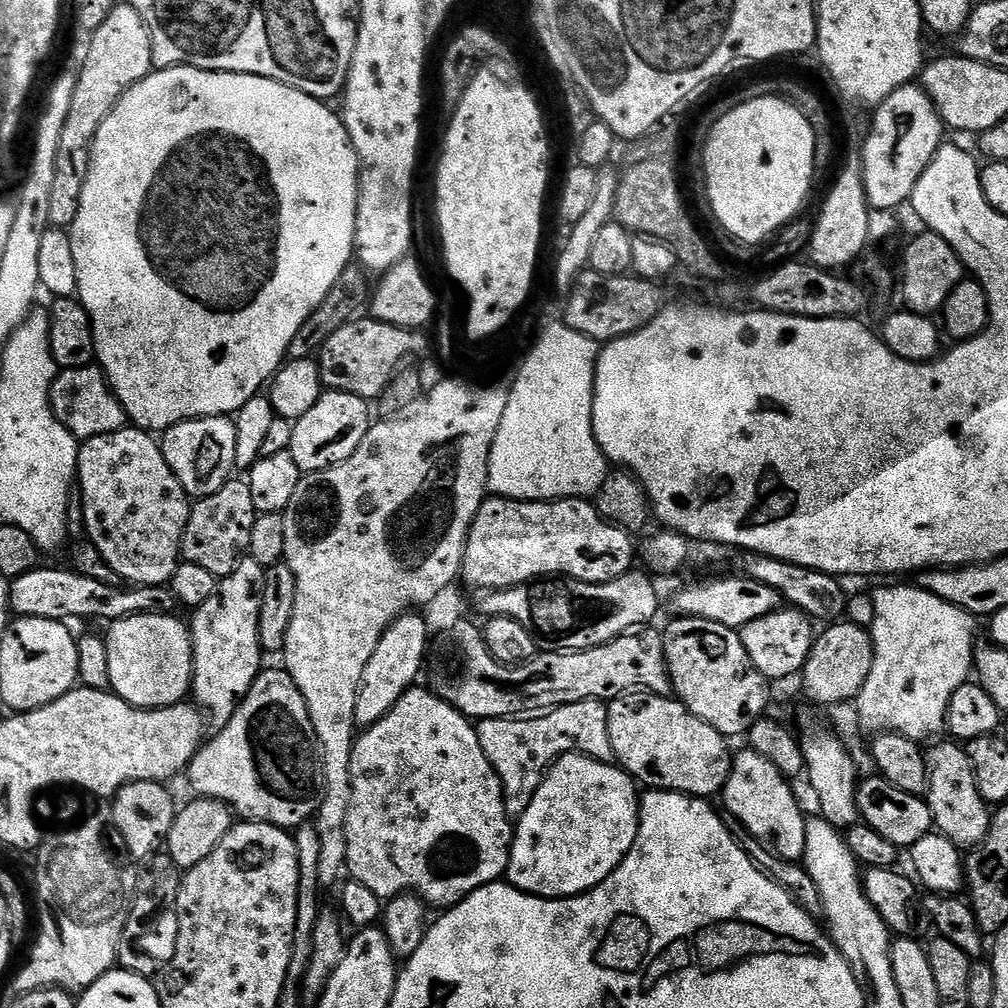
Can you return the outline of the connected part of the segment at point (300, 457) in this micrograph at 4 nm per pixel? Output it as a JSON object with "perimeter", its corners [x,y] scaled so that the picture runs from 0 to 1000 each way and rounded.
{"perimeter":[[[318,388],[315,399],[300,411],[298,417],[290,422],[292,435],[288,445],[292,458],[296,458],[299,469],[321,468],[324,464],[343,458],[351,446],[355,446],[355,438],[363,435],[367,424],[365,417],[366,398],[346,389]]]}

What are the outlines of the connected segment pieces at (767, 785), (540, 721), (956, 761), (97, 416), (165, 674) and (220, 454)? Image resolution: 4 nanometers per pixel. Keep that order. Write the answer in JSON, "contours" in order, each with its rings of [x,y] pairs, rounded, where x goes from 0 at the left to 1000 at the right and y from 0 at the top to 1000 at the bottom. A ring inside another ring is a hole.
{"contours":[[[[745,744],[725,751],[726,763],[716,783],[717,805],[727,810],[765,848],[797,854],[800,843],[800,807],[794,803],[783,775],[760,752]]],[[[597,694],[559,698],[556,702],[546,702],[539,708],[528,708],[523,712],[499,710],[477,714],[471,719],[471,724],[478,748],[482,748],[486,760],[496,773],[500,803],[508,812],[515,811],[522,804],[541,766],[557,750],[570,748],[600,756],[608,753],[603,727],[603,698]]],[[[926,737],[924,739],[926,742],[922,745],[920,743],[919,746],[921,803],[925,809],[928,824],[934,829],[942,831],[942,835],[946,835],[949,841],[963,843],[969,841],[978,831],[984,818],[984,806],[982,799],[970,788],[968,770],[962,760],[959,745],[951,737],[940,737],[944,738]]],[[[98,364],[65,365],[57,368],[52,386],[48,390],[52,400],[52,410],[58,415],[58,419],[62,419],[62,423],[65,423],[65,427],[69,427],[69,431],[75,434],[76,438],[82,438],[124,424],[123,405],[117,399],[107,381],[107,376]]],[[[174,610],[130,611],[110,616],[103,631],[109,683],[135,702],[167,702],[180,697],[190,682],[190,628]]],[[[229,412],[197,413],[194,417],[182,417],[165,426],[159,437],[159,445],[165,454],[165,462],[173,466],[177,478],[188,493],[207,492],[225,476],[231,475],[232,438],[234,438],[234,419]]]]}

